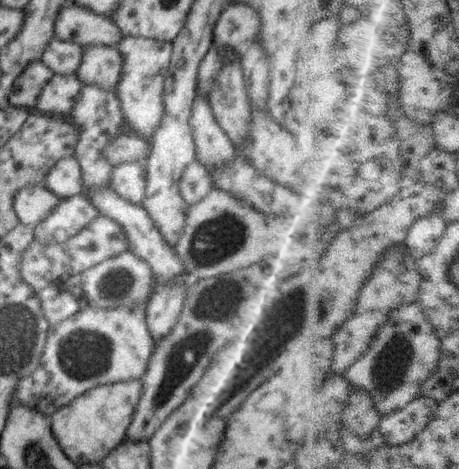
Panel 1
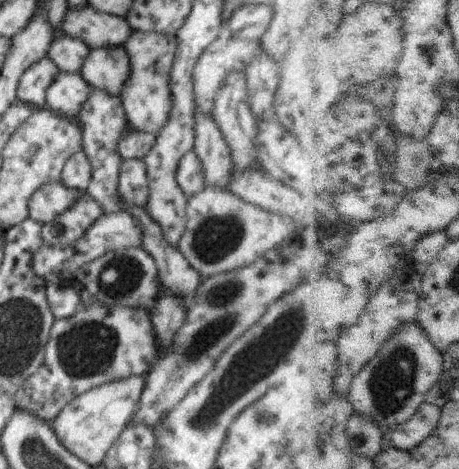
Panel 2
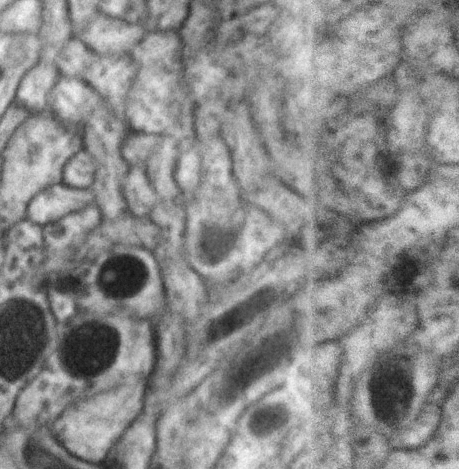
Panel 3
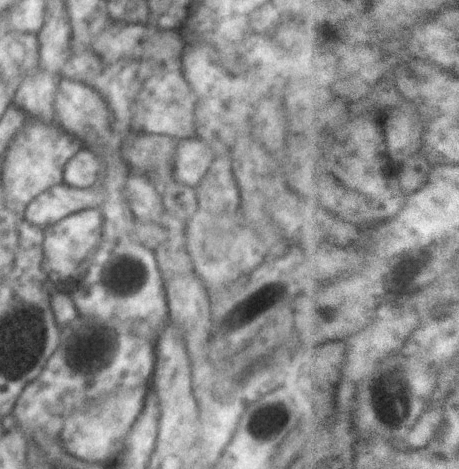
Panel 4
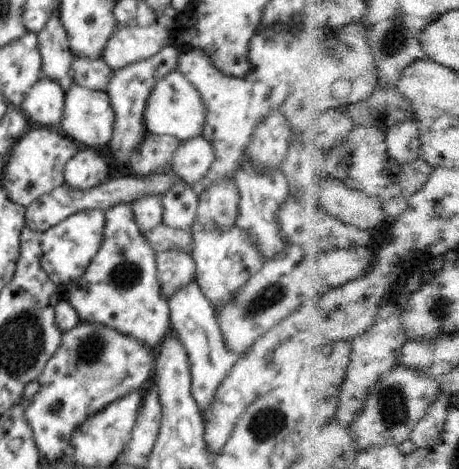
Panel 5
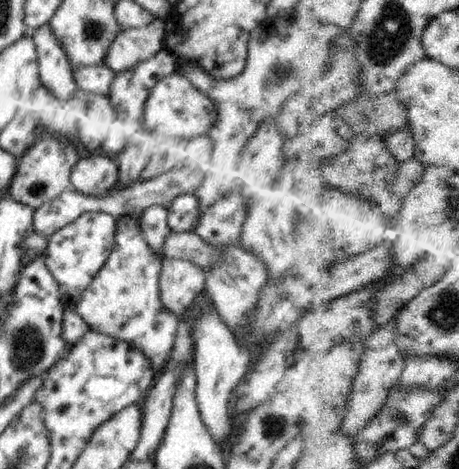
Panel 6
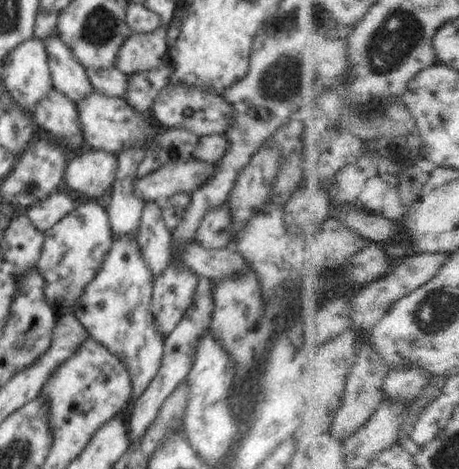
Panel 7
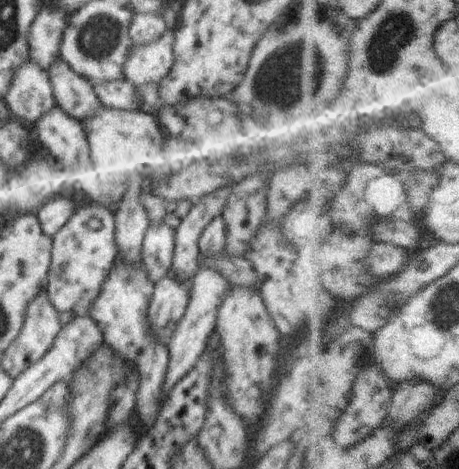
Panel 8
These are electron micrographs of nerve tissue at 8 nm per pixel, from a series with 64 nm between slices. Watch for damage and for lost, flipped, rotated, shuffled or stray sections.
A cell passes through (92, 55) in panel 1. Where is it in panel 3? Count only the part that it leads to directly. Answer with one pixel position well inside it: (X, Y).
(111, 76)

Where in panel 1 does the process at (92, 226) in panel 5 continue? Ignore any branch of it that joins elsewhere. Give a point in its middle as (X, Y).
(72, 214)

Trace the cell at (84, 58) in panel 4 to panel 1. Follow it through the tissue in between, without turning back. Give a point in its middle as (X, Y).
(63, 59)

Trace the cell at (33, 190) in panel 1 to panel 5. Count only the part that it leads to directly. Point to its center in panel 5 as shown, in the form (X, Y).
(49, 210)

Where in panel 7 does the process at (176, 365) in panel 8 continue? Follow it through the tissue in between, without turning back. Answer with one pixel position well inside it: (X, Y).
(179, 347)

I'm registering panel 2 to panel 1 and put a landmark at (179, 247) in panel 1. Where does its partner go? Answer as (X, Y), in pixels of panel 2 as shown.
(181, 239)

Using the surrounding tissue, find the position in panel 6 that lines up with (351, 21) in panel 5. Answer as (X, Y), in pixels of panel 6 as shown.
(345, 19)

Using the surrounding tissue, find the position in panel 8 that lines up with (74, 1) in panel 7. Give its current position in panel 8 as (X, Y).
(71, 10)

